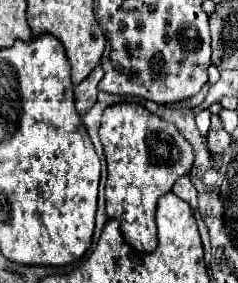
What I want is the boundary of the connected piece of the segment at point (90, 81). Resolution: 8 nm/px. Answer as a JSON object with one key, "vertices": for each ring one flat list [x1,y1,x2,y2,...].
{"vertices":[[96,67,74,91,74,99,76,99,76,109,80,115,84,115,94,103,96,103,96,95,98,95,98,81,102,79,102,69]]}

